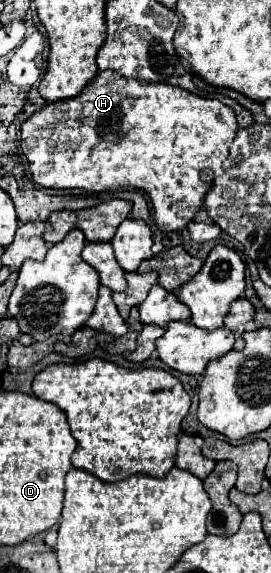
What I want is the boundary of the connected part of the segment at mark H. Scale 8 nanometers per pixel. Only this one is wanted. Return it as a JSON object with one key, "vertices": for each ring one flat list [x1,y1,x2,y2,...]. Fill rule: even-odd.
{"vertices":[[99,70,95,74,95,78,81,90,79,96,75,98,67,98,67,100,59,100,59,102,47,102,43,108,39,108,37,112,33,112,23,124,21,124,21,150,29,160,29,170,33,176,33,182,37,182,41,188,81,188,81,190,89,190,89,192,105,192,105,190,117,190,121,186,133,186,137,190,145,190,151,198,153,210,155,210,155,222,161,228,161,232,173,232,173,230,183,230,191,218,195,216,195,212,203,206,203,196,209,190,209,186,213,184,213,180,217,176,223,174,223,160,229,154,229,146,235,138,237,132,237,120,235,120,235,112,221,104,219,100,209,100,209,98,201,98,195,96,187,90,181,90,177,86,165,84,165,82,139,82,135,78,125,78,115,70]]}

